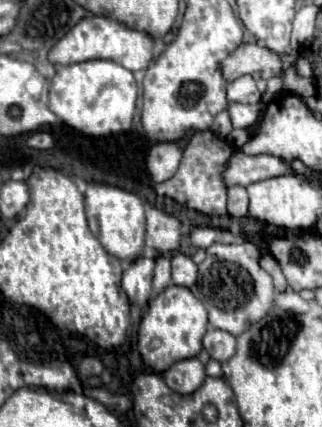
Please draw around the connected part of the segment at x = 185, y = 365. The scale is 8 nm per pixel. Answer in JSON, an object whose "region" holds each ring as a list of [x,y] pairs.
{"region":[[[196,357],[178,361],[164,373],[166,385],[176,393],[194,393],[204,383],[204,379],[206,379],[204,365]]]}

